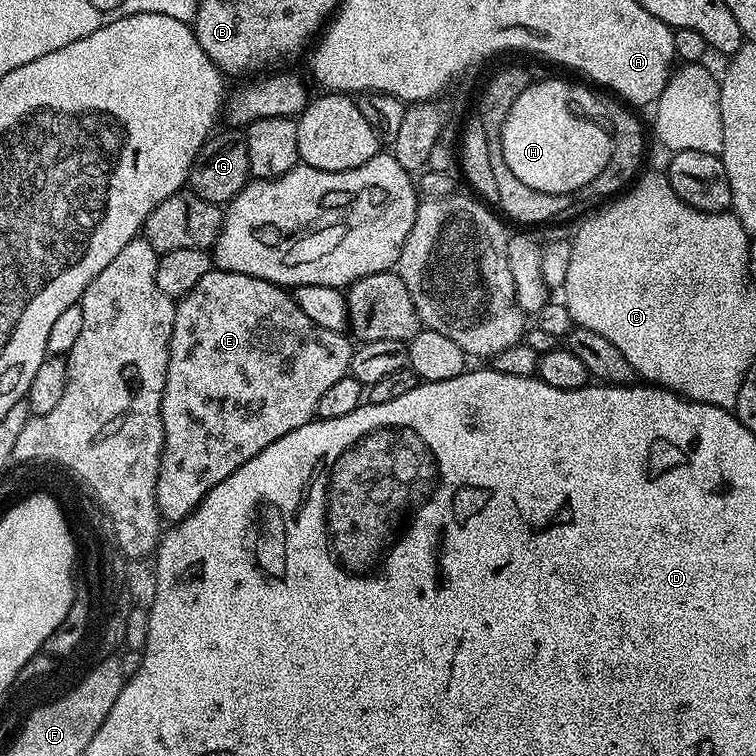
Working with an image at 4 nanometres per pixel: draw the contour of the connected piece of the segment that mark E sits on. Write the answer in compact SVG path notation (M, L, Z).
M219 270L207 272L198 281L198 286L194 286L194 290L179 297L174 314L174 330L170 334L168 369L166 370L166 382L160 407L160 417L164 427L164 449L160 455L160 469L156 483L156 505L161 517L169 525L185 520L199 506L204 495L215 484L222 482L222 478L234 474L234 470L238 470L238 466L250 462L250 458L254 458L254 454L266 450L266 446L270 446L270 442L278 442L278 438L282 438L282 434L290 434L290 430L298 430L298 426L309 424L316 416L318 401L322 399L323 392L333 382L338 382L338 378L349 375L353 349L353 341L344 332L326 330L326 326L318 326L318 322L310 322L310 318L306 318L306 314L302 314L302 310L296 304L295 295L289 289L281 288L279 284L266 282L262 278L254 278L250 274Z

